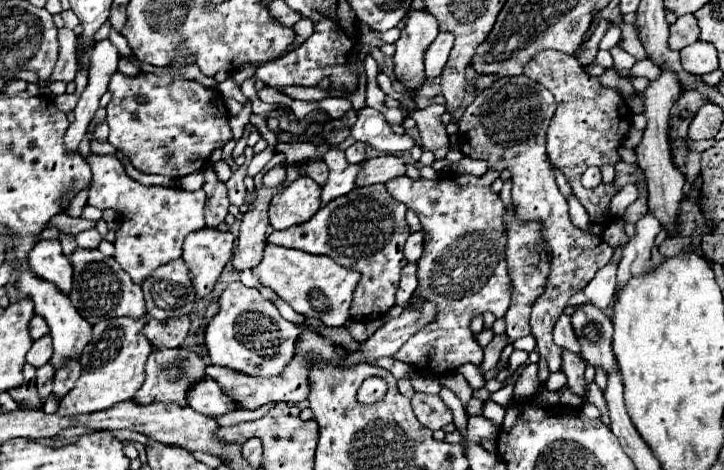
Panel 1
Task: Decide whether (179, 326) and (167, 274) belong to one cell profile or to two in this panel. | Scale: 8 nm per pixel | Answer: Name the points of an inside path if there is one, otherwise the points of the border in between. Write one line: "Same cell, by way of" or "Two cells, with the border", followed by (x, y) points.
Two cells, with the border (149, 318), (166, 320), (174, 317), (183, 317), (184, 315), (188, 316)

